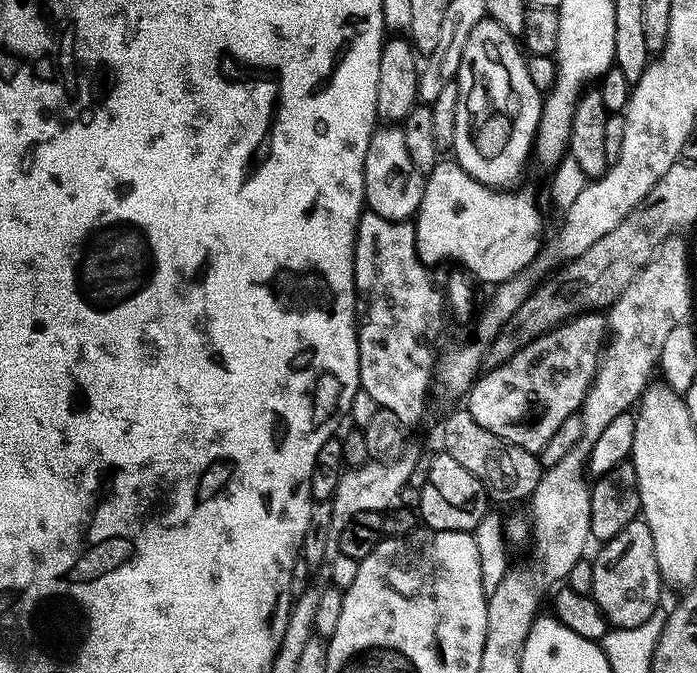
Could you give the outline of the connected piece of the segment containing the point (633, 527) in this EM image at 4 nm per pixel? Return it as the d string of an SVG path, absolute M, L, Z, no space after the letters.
M642 518L630 522L614 538L603 541L600 553L591 561L593 588L591 597L602 610L612 628L642 626L650 614L660 607L662 581L658 570L658 558L654 554L654 534Z

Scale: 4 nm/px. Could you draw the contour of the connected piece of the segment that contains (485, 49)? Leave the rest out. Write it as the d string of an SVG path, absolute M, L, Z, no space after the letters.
M485 18L466 41L454 81L460 93L451 155L470 178L491 188L515 189L524 176L528 156L530 160L534 152L542 92L536 89L523 55L517 37Z

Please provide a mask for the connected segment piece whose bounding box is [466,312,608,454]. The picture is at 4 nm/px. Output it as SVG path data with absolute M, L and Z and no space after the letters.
M584 312L554 330L542 334L534 342L530 342L510 362L497 368L487 369L466 393L466 411L478 422L478 426L486 426L490 434L498 434L506 442L514 446L522 446L522 450L539 453L550 442L550 438L558 431L558 426L566 422L566 418L577 415L584 405L586 394L596 378L600 365L602 349L608 338L608 322L600 312Z

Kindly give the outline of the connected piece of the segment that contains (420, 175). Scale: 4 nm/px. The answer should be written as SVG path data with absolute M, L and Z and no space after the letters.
M380 126L372 133L364 163L364 202L367 211L391 220L411 221L420 211L425 173L414 166L406 151L406 134L400 126Z

